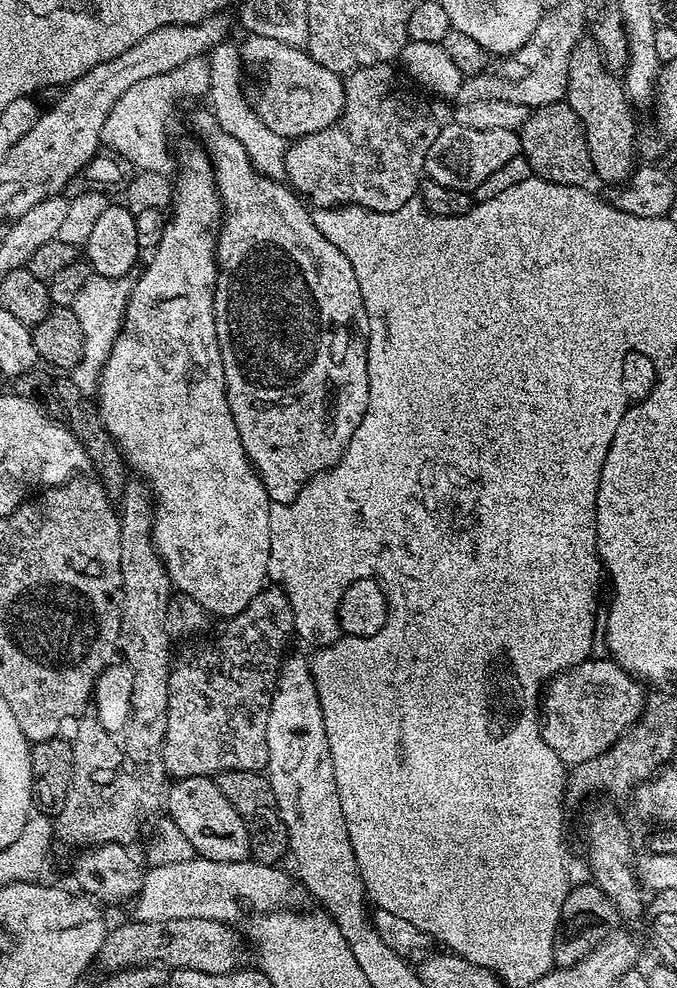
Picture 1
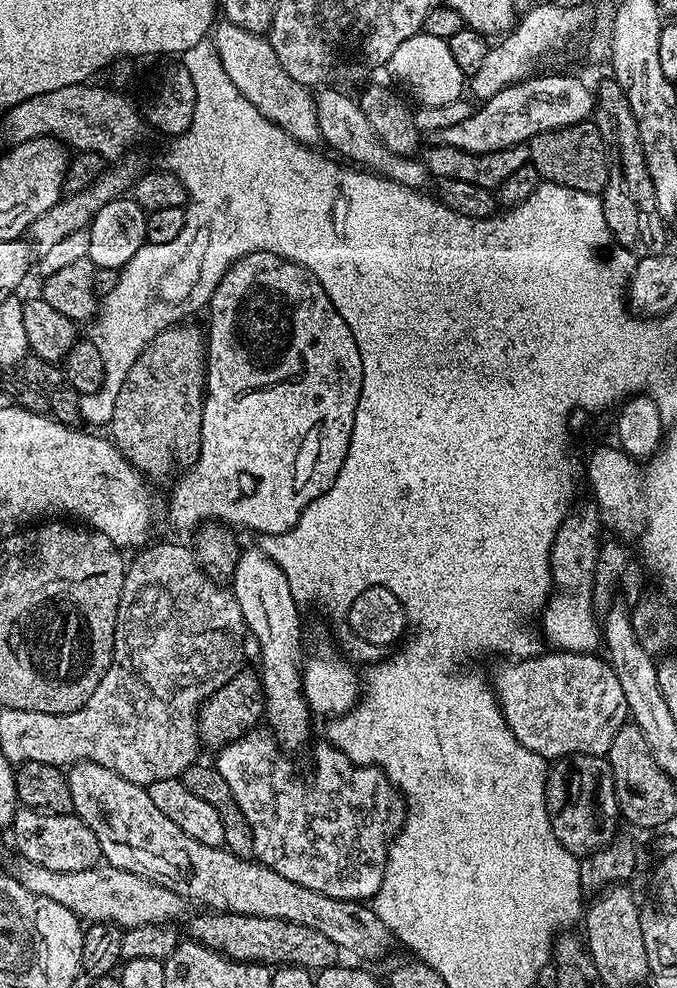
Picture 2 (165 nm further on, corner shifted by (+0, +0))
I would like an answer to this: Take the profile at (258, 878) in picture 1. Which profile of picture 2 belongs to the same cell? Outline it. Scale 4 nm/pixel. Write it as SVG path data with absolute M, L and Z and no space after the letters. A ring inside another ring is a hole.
M16 858L10 868L10 874L30 894L42 894L42 898L51 898L58 906L66 906L75 916L84 922L98 924L116 924L122 930L147 924L162 924L175 921L180 912L182 898L174 890L161 884L155 884L144 876L130 874L126 870L118 870L111 866L97 866L63 872L62 870L46 870L46 866L38 866L38 862L30 862Z

